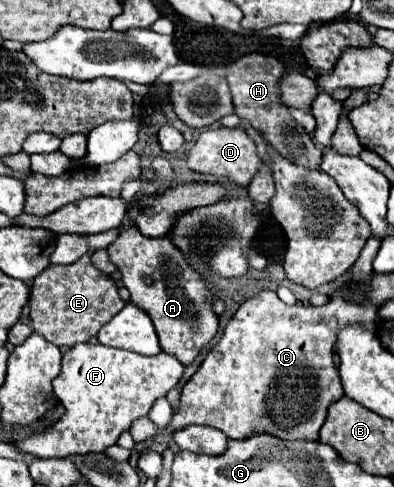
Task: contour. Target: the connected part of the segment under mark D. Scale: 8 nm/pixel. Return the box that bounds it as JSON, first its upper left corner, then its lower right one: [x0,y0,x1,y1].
[188,127,262,189]

